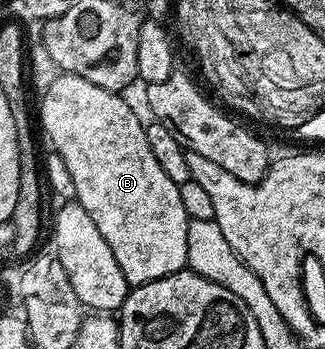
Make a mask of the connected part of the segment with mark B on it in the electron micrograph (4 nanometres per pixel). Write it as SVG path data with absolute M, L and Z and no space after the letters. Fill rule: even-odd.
M59 73L53 83L49 85L47 91L42 92L41 99L43 100L39 103L37 119L38 122L39 119L43 122L43 131L47 134L48 141L51 142L50 146L63 158L65 169L69 169L69 177L73 177L75 199L85 209L85 213L89 213L89 217L93 217L93 225L97 225L97 229L101 229L101 237L105 237L105 241L109 241L109 249L113 249L113 257L117 257L117 265L121 265L121 273L125 273L127 284L138 285L149 281L157 281L161 277L175 275L178 271L182 271L187 267L187 224L189 220L185 208L181 206L179 184L169 181L168 175L161 170L161 165L157 165L157 161L153 158L153 153L149 149L144 120L141 121L135 116L134 109L122 99L123 97L122 94L103 89L83 77Z

